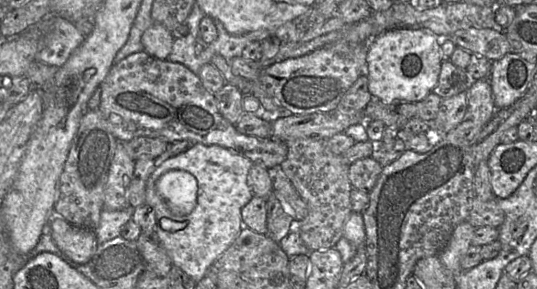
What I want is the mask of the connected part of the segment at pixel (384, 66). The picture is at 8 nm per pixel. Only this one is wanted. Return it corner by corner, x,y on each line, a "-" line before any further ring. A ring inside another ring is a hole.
397,27
370,40
367,51
368,90
384,103
416,103
436,86
441,71
441,39
426,28

